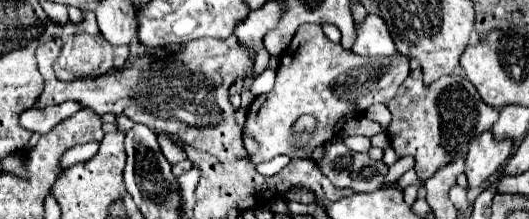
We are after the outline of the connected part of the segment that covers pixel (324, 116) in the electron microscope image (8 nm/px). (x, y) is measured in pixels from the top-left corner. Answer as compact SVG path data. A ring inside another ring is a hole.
M300 25L290 47L280 55L276 87L266 95L256 97L248 109L246 131L260 141L260 151L250 161L258 165L278 155L288 155L290 159L310 159L316 147L328 143L340 133L344 121L356 117L356 113L364 115L364 111L374 103L388 105L408 73L410 65L402 55L386 59L360 57L342 49L342 45L332 43L322 33L320 25ZM300 115L314 115L318 119L318 129L314 137L306 141L306 149L302 149L302 153L294 151L290 133L292 123Z

